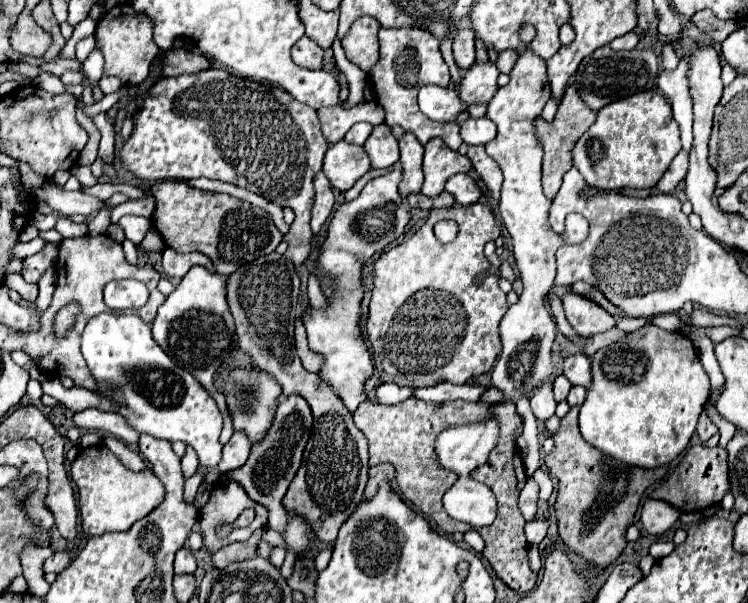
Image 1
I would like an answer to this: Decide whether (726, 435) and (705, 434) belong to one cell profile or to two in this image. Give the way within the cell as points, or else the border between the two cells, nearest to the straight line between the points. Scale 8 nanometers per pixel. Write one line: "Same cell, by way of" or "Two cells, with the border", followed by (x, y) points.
Two cells, with the border (706, 409), (709, 419), (719, 429), (718, 434)

